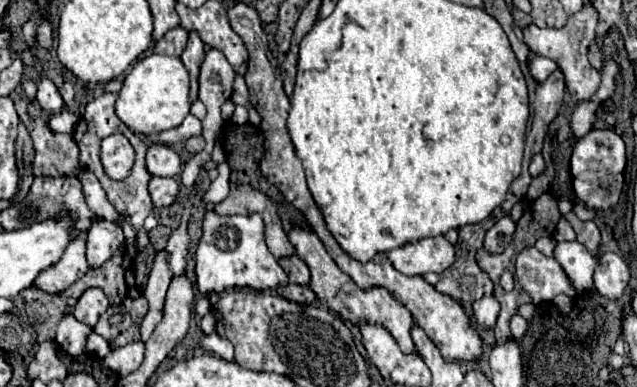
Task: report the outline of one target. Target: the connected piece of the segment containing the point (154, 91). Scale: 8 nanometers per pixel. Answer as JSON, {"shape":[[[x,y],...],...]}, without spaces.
{"shape":[[[146,55],[138,59],[126,75],[116,99],[116,115],[126,127],[138,135],[154,135],[178,127],[190,113],[190,77],[178,57]]]}

